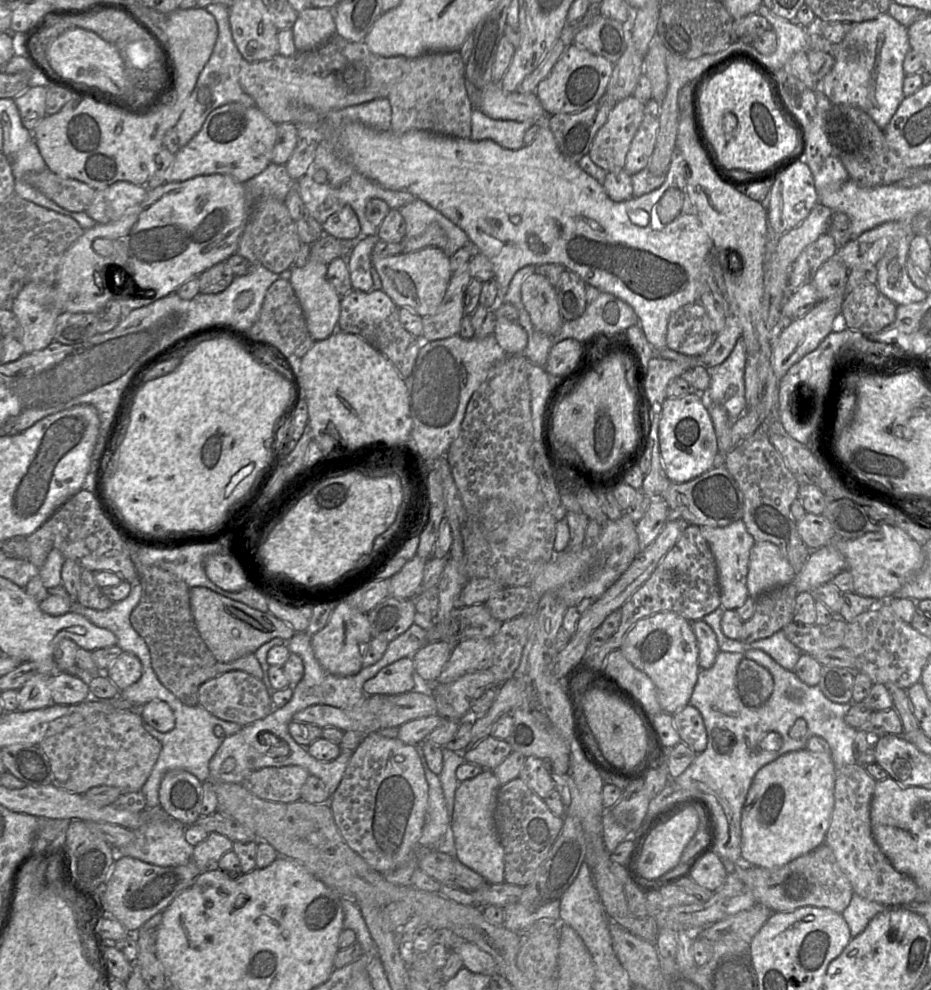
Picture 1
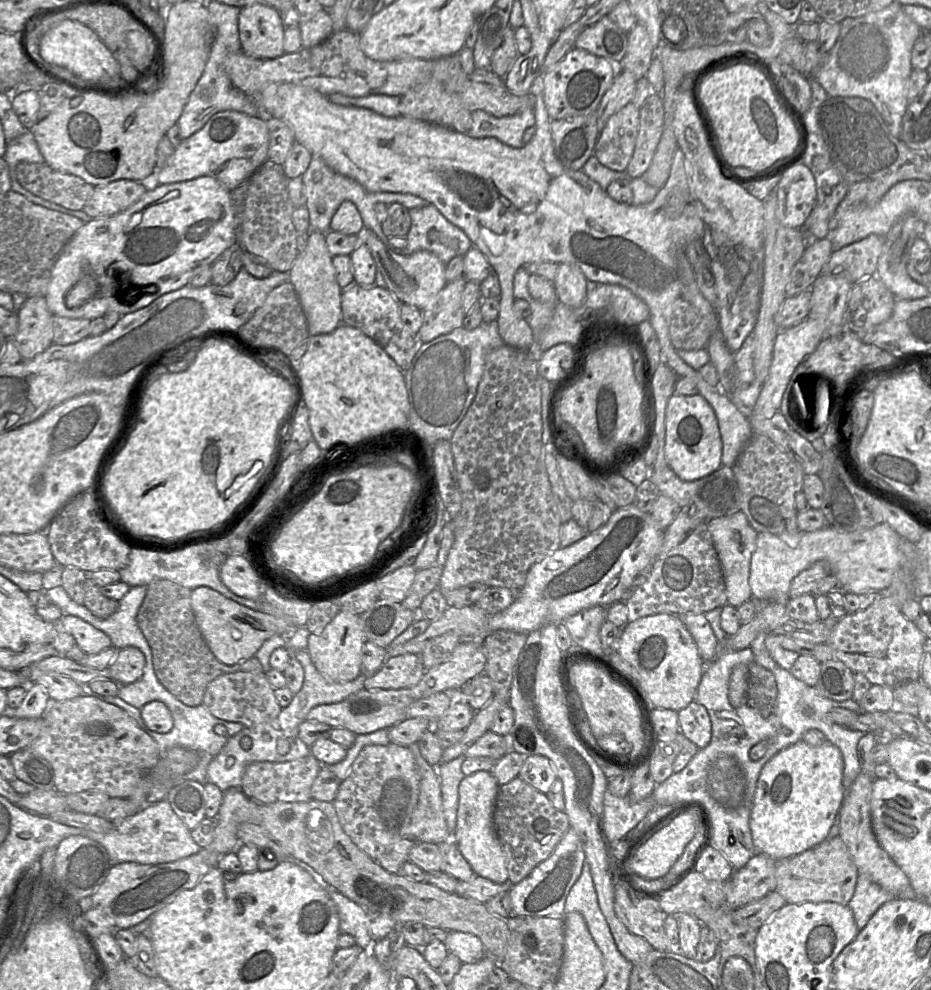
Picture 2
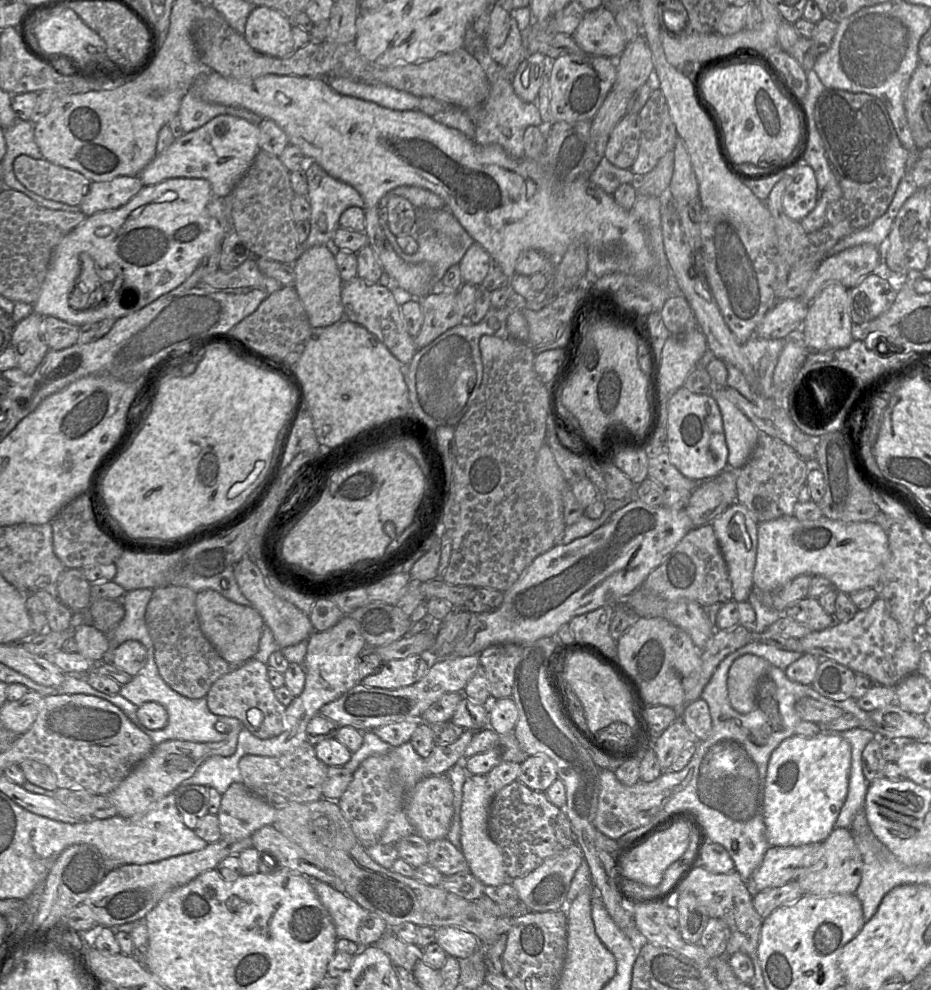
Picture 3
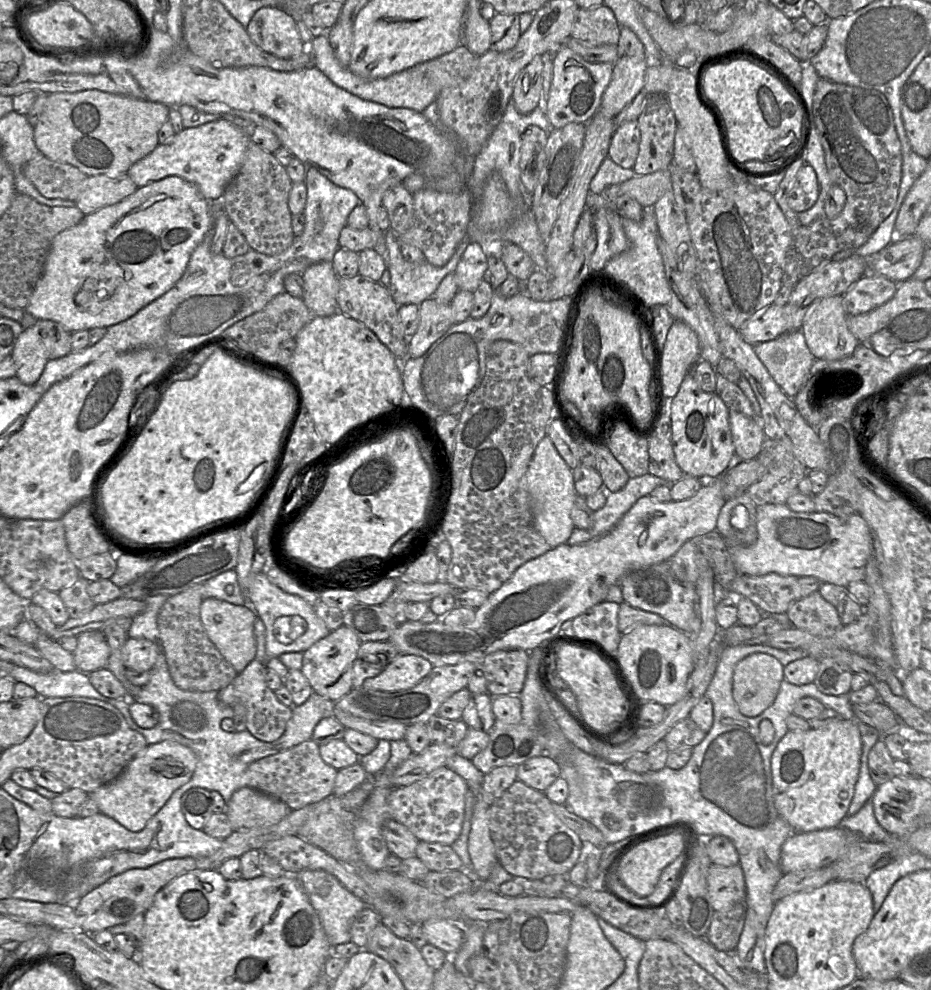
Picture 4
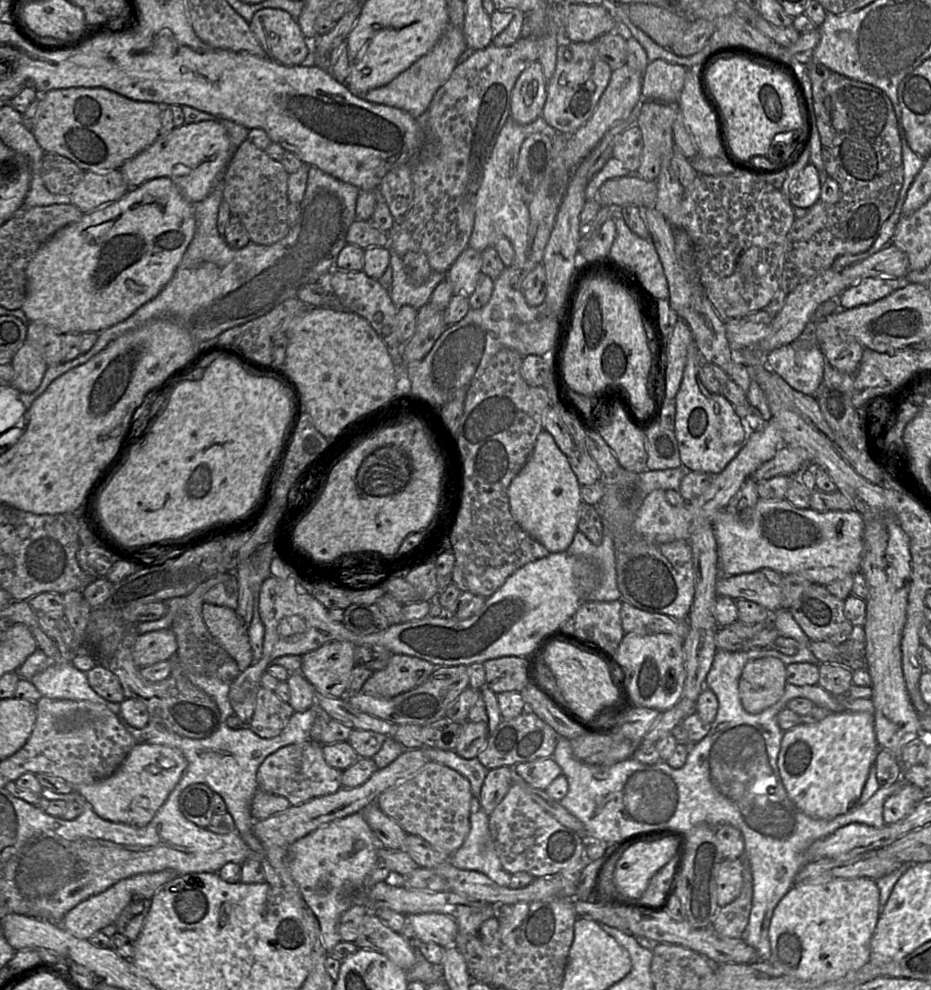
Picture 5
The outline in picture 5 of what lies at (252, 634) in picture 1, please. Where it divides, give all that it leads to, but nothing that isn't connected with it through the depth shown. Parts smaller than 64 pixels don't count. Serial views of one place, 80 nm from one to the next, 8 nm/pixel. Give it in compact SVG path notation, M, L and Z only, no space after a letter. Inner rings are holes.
M203 603L202 618L211 635L236 661L240 672L253 663L248 630L235 610Z

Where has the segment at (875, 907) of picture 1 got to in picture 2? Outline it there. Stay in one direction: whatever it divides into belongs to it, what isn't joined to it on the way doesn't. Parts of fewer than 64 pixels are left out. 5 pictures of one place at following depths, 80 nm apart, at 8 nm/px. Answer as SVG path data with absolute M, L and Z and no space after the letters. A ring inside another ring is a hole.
M859 874L854 895L848 907L852 910L857 927L862 930L875 912L886 902L896 898L866 874Z

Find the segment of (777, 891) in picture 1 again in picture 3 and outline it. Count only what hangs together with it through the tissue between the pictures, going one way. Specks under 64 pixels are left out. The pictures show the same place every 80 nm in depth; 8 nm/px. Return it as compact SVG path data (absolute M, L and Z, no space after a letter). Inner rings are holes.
M835 828L822 842L822 855L796 879L804 895L834 896L855 894L862 879L864 860L849 828Z

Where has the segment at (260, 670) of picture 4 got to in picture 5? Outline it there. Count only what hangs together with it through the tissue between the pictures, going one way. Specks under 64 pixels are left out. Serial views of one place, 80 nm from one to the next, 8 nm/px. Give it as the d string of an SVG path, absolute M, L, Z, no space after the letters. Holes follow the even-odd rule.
M261 686L257 692L250 729L263 739L276 737L284 730L294 712L288 702Z

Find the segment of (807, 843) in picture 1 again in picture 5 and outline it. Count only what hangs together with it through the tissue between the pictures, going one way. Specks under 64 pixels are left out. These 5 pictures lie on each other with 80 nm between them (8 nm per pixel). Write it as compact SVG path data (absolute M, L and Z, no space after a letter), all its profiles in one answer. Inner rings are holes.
M832 712L817 723L799 724L784 732L778 768L796 807L813 818L829 820L857 805L879 750L874 714Z

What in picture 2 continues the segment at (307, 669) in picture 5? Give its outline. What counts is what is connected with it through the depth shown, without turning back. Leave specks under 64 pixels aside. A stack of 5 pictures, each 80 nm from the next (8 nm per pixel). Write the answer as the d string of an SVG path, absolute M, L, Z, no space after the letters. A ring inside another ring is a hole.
M339 610L326 627L309 634L307 651L316 669L331 681L348 682L360 675L362 650L367 641L360 615L348 610Z

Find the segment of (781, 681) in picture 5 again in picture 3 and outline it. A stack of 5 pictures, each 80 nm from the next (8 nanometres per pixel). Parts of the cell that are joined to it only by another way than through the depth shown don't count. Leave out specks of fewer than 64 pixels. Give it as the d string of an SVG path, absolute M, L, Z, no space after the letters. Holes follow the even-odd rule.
M746 654L739 657L729 669L727 687L731 706L740 714L747 714L757 708L757 688L761 679L768 676L772 664L765 658Z

